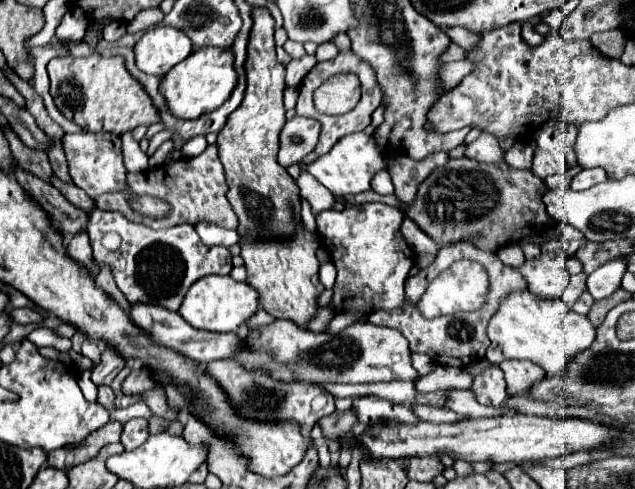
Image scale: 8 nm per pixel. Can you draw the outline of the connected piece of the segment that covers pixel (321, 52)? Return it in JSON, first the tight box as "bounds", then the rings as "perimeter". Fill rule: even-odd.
{"bounds":[315,42,339,62],"perimeter":[[[326,42],[317,47],[315,57],[318,62],[332,60],[336,57],[339,50],[333,42]]]}

